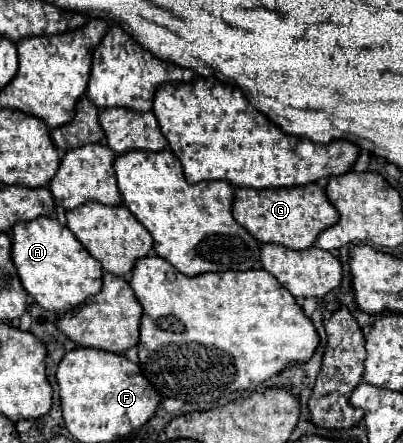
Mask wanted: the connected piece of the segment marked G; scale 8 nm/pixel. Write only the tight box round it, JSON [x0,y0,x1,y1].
[232,186,338,250]

